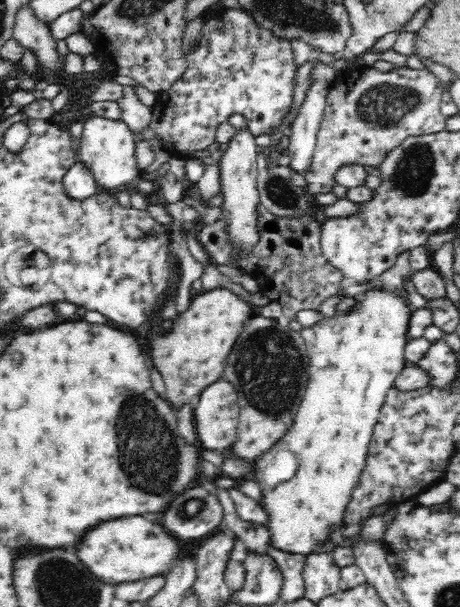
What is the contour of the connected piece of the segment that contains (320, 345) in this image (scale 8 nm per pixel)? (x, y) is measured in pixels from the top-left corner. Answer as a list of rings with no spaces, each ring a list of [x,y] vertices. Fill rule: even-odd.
[[[371,290],[360,297],[357,307],[347,315],[335,315],[309,329],[299,331],[309,354],[309,380],[297,413],[281,439],[252,461],[255,482],[261,486],[261,508],[267,514],[269,547],[301,557],[327,552],[320,549],[331,540],[332,525],[346,526],[345,512],[353,488],[362,477],[368,457],[369,443],[377,423],[381,405],[393,383],[405,367],[405,347],[413,308],[397,294]]]

